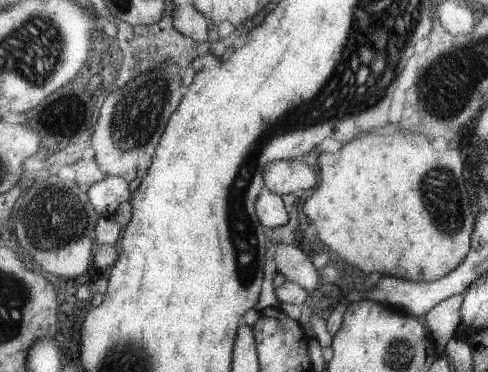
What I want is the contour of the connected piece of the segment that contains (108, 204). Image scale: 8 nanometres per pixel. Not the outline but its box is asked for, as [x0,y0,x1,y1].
[86,176,130,216]

